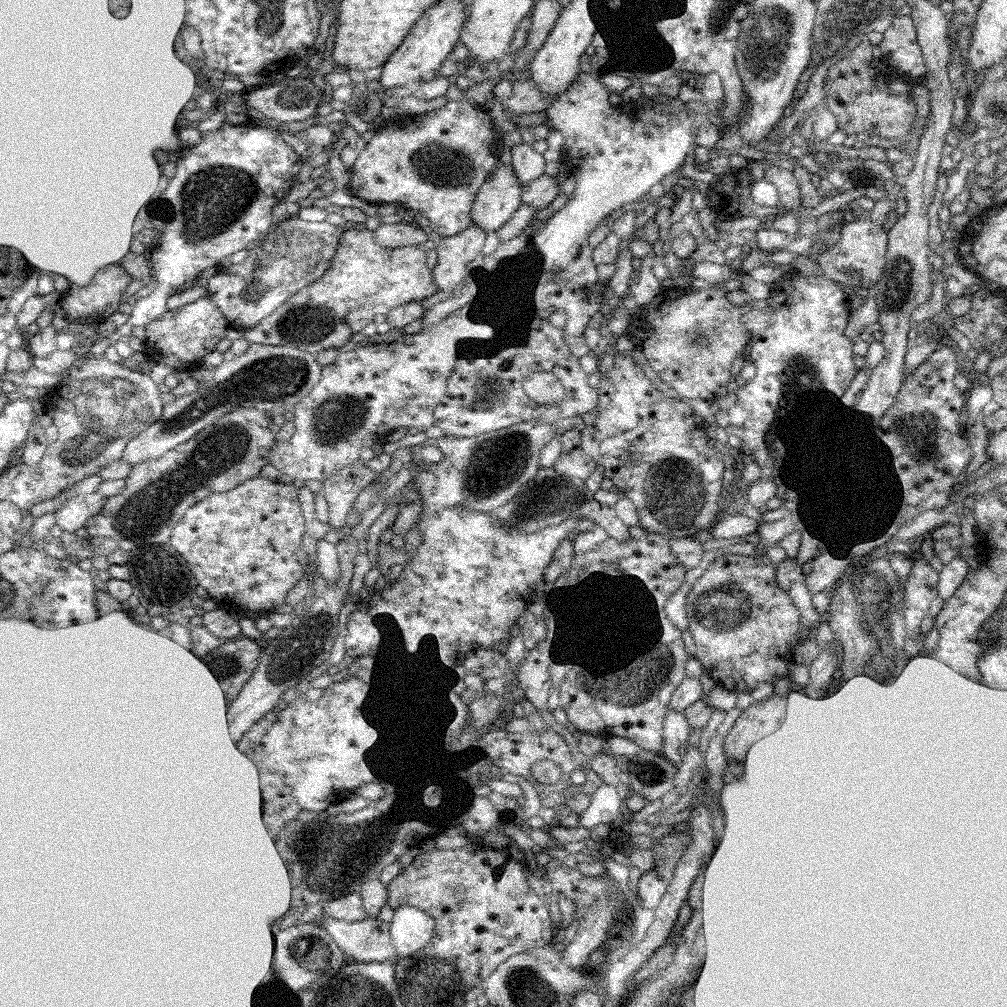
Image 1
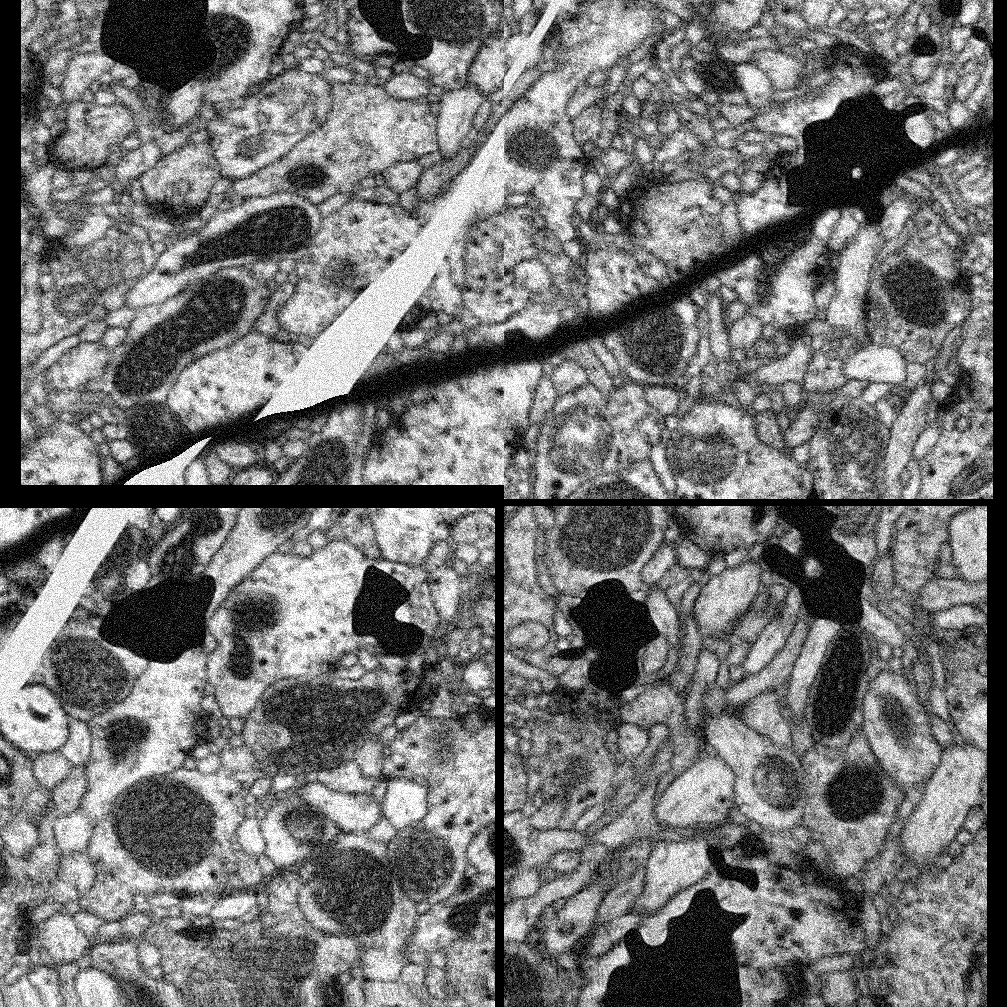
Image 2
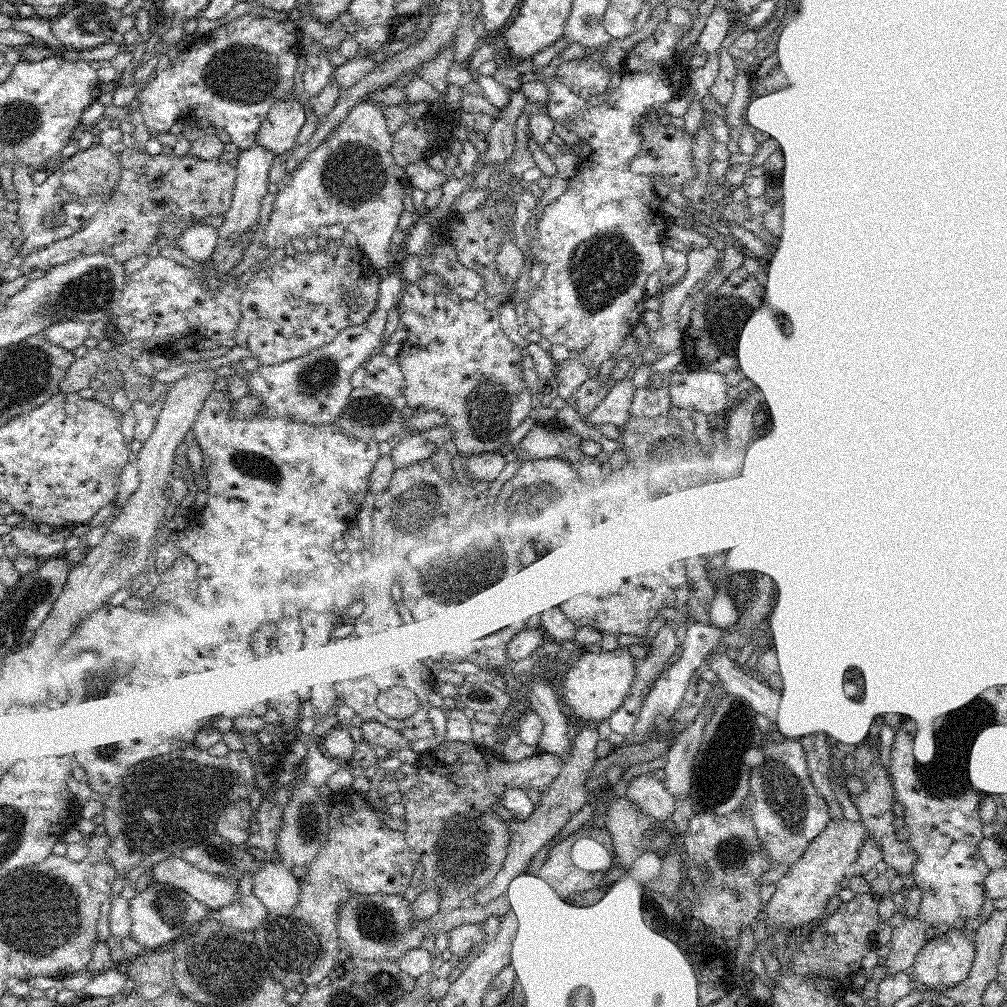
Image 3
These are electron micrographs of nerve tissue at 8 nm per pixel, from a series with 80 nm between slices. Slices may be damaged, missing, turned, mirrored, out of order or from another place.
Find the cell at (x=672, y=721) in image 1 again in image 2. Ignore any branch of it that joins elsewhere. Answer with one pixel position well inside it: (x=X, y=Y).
(x=661, y=619)

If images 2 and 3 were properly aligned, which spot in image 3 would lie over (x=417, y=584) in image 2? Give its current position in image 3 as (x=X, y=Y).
(x=264, y=623)

